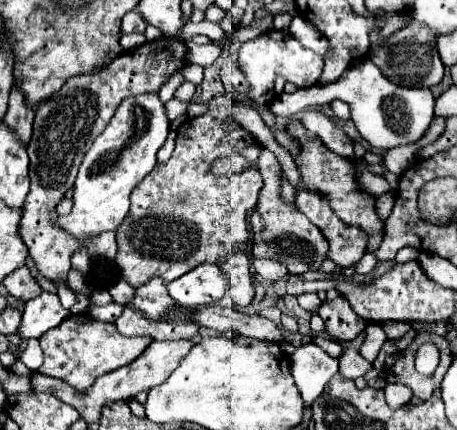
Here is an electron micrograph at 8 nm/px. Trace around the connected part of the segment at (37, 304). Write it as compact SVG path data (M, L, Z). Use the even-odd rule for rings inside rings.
M41 292L37 298L31 298L25 304L23 320L19 326L19 336L27 338L41 338L47 330L59 326L71 312L61 306L61 300L53 292Z

